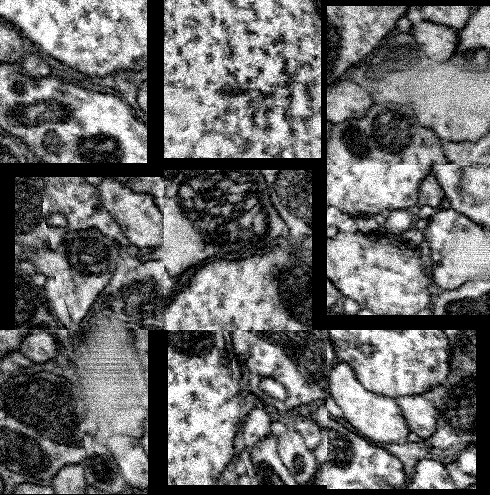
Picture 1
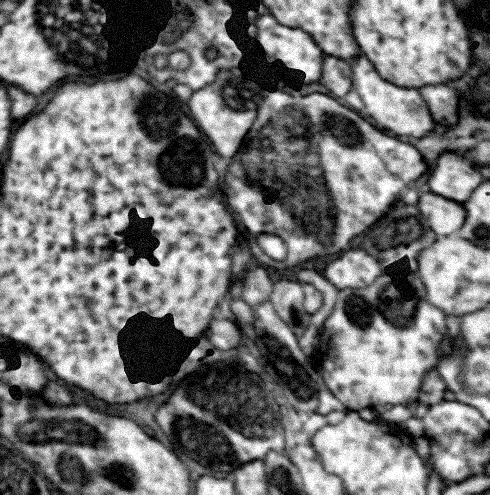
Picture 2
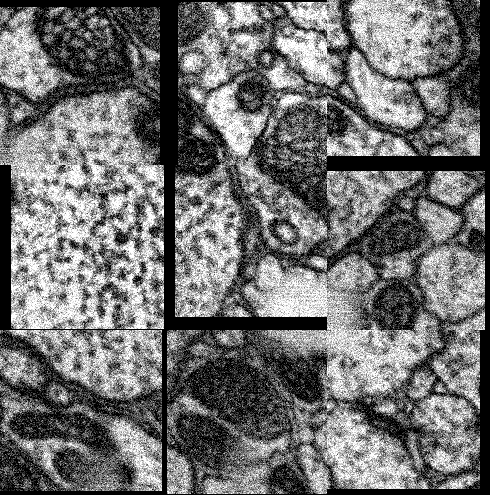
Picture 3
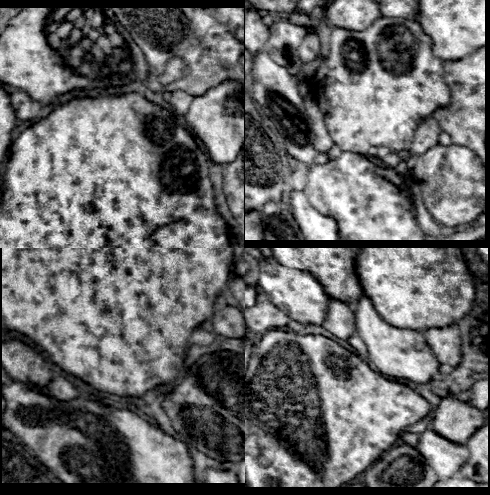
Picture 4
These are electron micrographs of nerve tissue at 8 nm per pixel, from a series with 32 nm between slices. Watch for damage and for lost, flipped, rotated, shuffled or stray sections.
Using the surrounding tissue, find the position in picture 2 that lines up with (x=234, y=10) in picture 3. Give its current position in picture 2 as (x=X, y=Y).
(x=220, y=9)

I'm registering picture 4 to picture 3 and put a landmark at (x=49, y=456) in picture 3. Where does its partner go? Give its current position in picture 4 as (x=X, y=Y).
(x=51, y=448)

